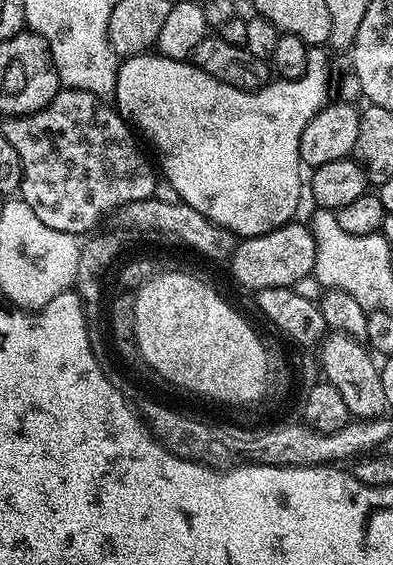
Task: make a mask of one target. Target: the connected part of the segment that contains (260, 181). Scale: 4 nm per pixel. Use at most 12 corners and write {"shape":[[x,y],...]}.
{"shape":[[153,50],[115,107],[180,203],[238,238],[290,223],[326,59],[250,90]]}

